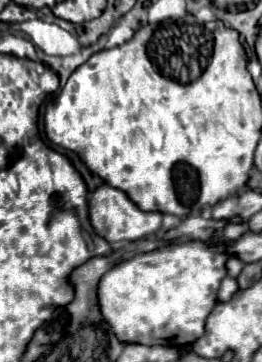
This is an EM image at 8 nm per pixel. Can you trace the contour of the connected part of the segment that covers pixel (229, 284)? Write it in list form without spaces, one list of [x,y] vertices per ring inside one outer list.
[[[226,277],[224,281],[222,281],[222,289],[220,289],[220,293],[218,293],[218,301],[228,301],[234,293],[238,291],[238,285],[236,285],[236,279],[232,279],[232,277]]]

